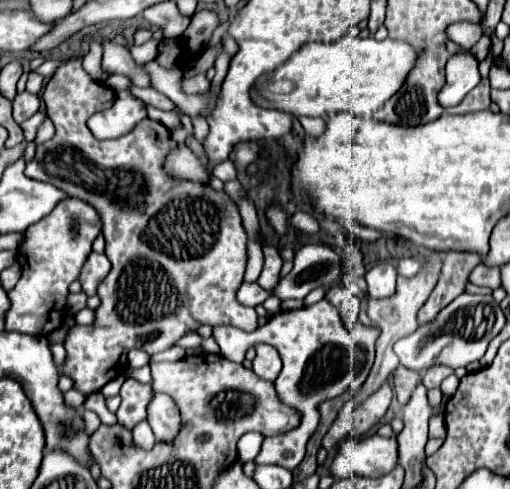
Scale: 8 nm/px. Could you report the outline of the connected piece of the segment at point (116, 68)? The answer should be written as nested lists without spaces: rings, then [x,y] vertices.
[[[103,42],[103,60],[101,60],[101,68],[107,74],[123,74],[127,78],[131,78],[131,82],[139,88],[149,88],[151,86],[151,78],[149,74],[135,64],[131,52],[127,48],[121,48],[117,44],[111,42]]]

